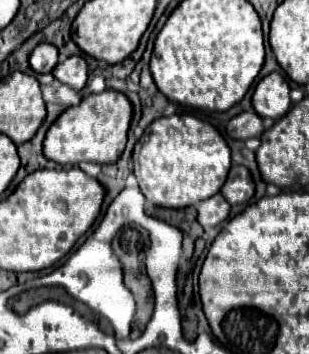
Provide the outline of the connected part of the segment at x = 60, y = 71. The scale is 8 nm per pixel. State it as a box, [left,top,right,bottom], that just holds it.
[53,55,87,89]

